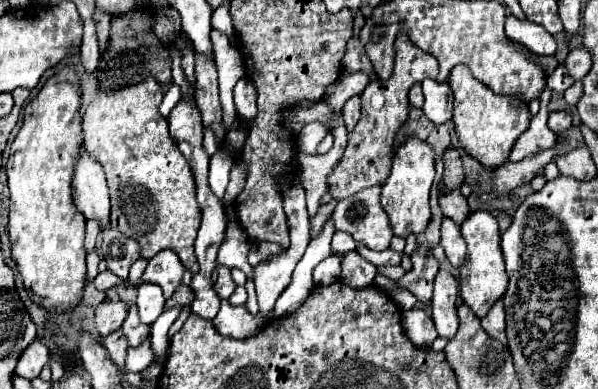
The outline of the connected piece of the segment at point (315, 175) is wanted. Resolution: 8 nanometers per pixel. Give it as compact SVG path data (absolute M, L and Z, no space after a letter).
M337 118L333 122L331 132L335 136L335 144L327 154L308 155L301 150L297 151L299 180L307 192L309 218L315 218L315 214L321 206L321 196L327 192L327 174L331 174L335 162L343 156L343 150L347 144L347 130L345 130L341 118Z

